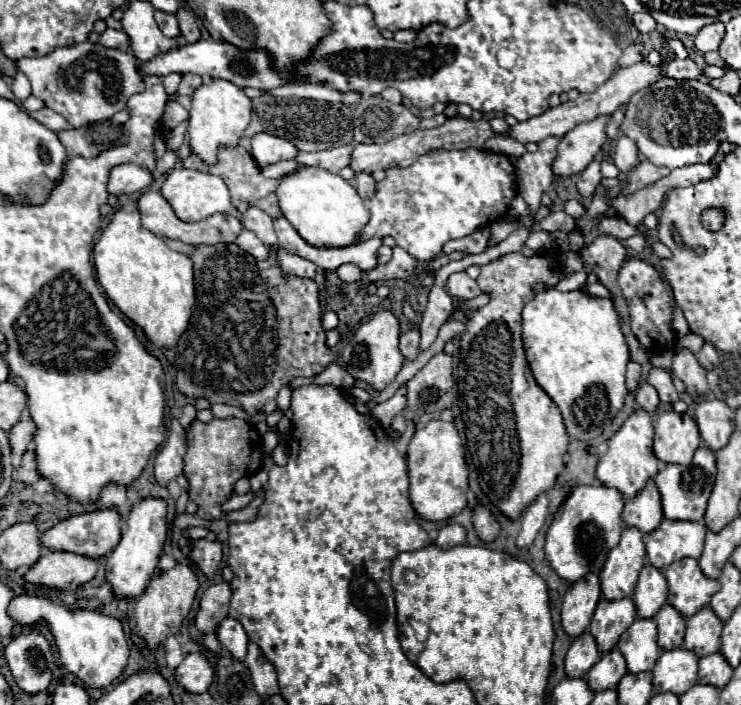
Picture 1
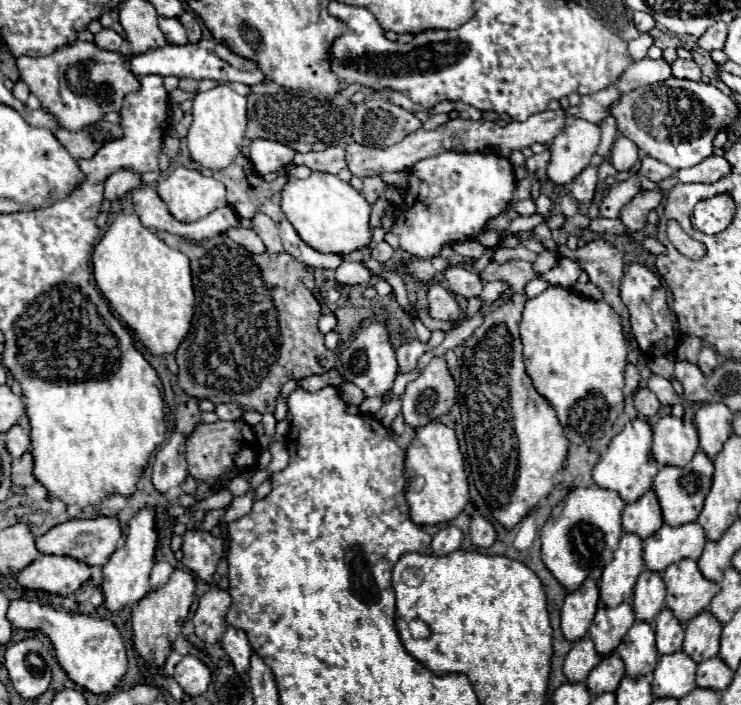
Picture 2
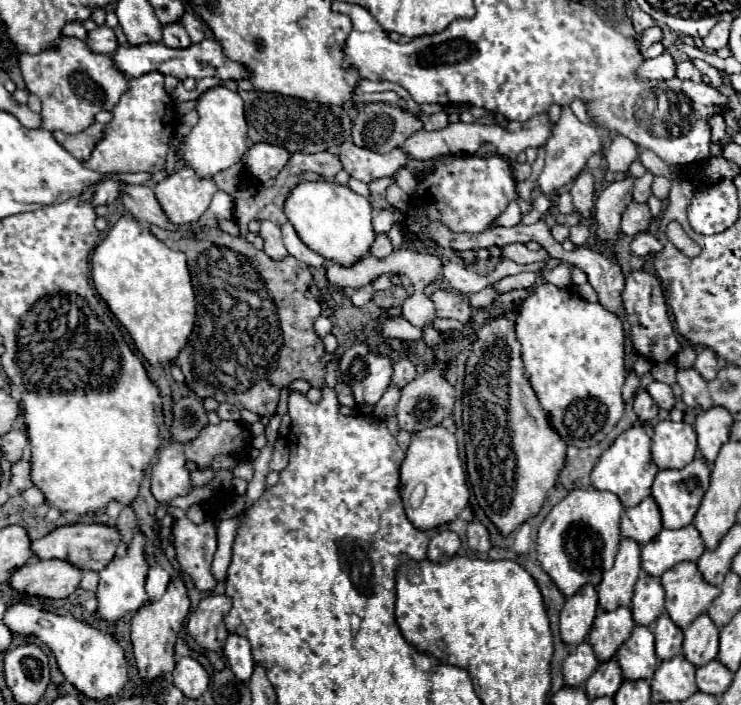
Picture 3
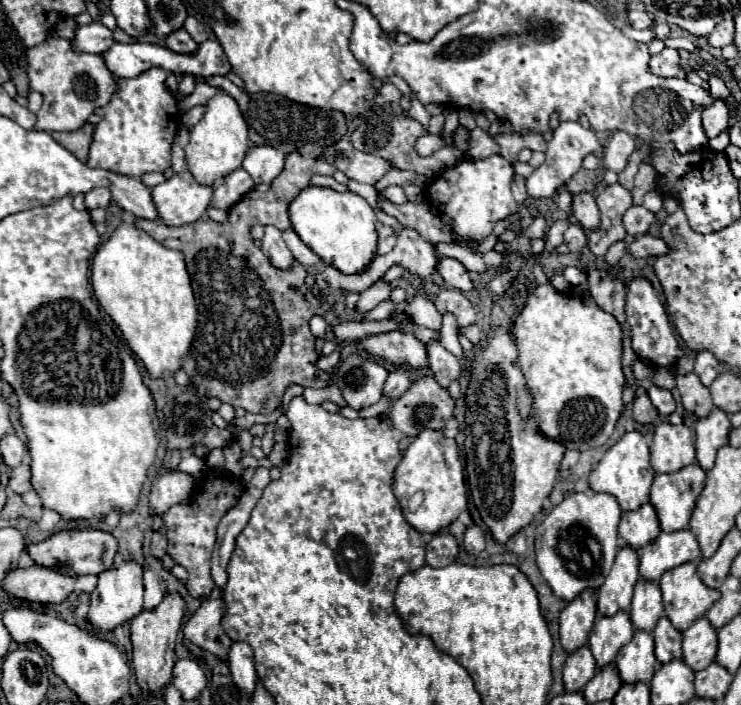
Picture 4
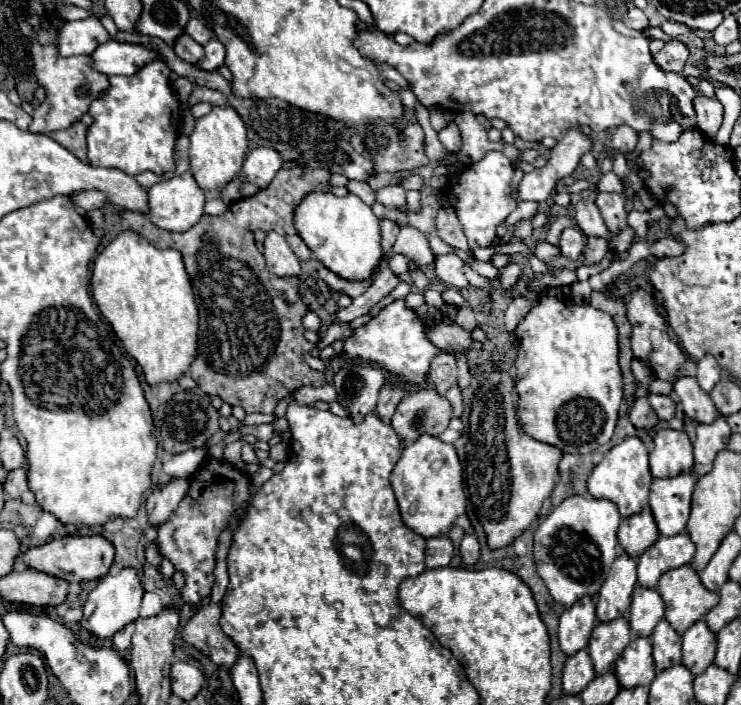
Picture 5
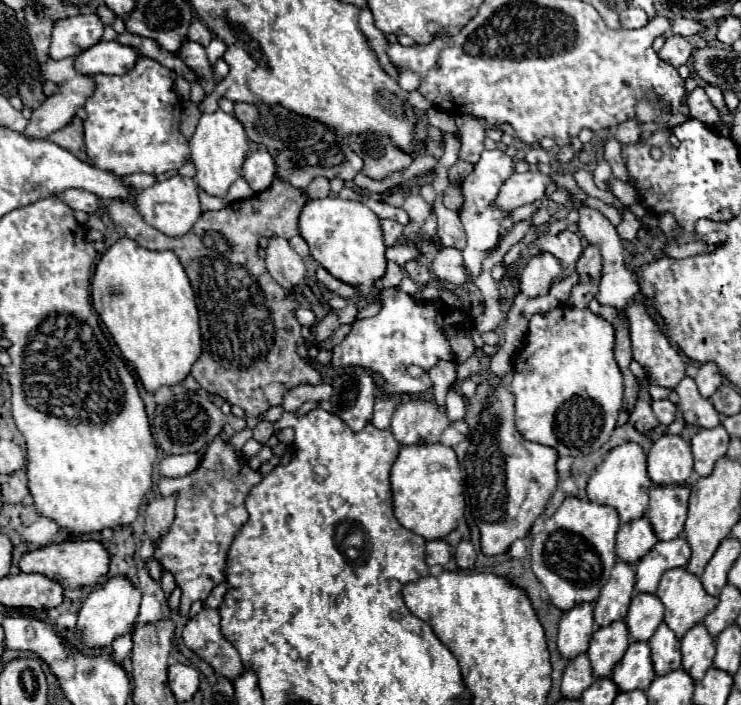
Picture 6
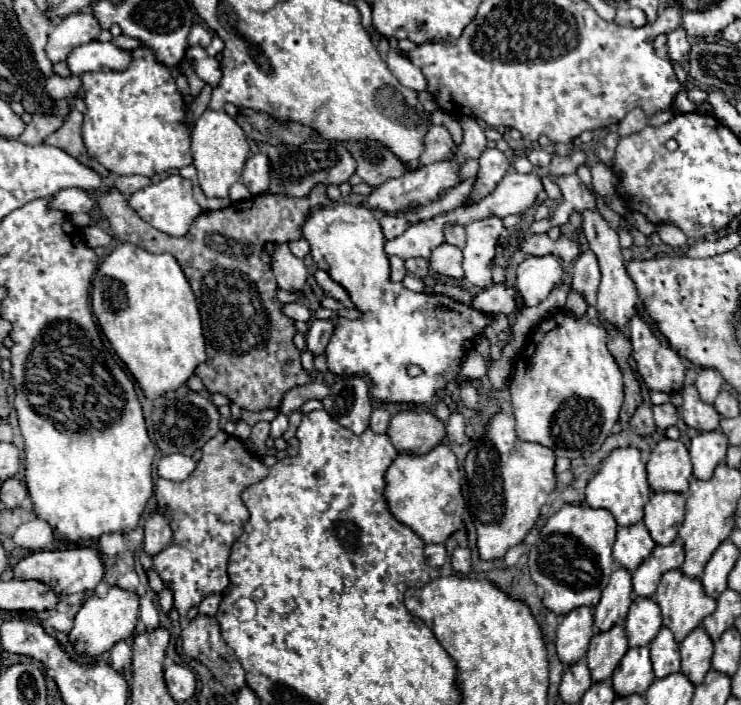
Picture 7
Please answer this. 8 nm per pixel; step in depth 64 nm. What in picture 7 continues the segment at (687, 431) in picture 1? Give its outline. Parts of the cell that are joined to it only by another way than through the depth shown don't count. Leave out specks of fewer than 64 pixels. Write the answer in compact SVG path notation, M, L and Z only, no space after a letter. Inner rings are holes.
M660 440L650 454L646 472L652 492L688 494L688 482L692 478L688 448L680 440Z

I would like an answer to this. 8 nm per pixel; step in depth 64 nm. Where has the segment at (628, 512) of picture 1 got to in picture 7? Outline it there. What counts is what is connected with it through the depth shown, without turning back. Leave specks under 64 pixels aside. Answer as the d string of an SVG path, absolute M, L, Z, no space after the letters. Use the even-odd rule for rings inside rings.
M642 522L626 526L626 528L618 528L616 534L616 542L614 542L614 552L612 558L618 566L626 568L628 572L634 572L652 552L654 548L654 540L650 538L646 526Z

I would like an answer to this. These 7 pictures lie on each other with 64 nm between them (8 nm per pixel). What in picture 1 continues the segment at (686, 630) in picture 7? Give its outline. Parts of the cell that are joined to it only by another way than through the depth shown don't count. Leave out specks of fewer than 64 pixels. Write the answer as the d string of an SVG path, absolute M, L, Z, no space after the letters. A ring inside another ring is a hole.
M694 558L672 562L664 570L668 582L668 604L674 606L682 618L694 616L710 604L710 598L720 590L718 580L702 574Z

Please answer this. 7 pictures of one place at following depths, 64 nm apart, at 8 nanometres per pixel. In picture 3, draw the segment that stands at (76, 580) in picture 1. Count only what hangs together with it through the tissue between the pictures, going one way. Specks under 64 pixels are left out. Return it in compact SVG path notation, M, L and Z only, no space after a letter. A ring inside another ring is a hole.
M36 560L32 566L22 566L10 576L10 586L22 594L38 596L38 598L50 598L50 600L60 600L68 598L80 584L82 570L72 568L66 560Z

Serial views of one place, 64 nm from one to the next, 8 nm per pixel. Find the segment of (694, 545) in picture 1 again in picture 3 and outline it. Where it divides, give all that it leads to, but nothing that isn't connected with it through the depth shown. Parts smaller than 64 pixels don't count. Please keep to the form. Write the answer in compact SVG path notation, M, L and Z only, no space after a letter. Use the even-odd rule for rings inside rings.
M690 524L680 530L662 530L648 544L640 546L642 550L642 570L648 576L660 578L668 568L692 560L696 562L704 552L704 542L698 530Z

